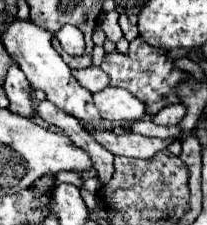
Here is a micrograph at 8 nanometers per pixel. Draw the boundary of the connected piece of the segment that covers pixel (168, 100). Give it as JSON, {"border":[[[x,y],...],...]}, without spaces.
{"border":[[[136,37],[134,41],[130,42],[128,52],[125,54],[118,50],[106,53],[106,57],[102,61],[102,71],[110,77],[110,85],[116,85],[116,87],[122,87],[122,89],[128,89],[130,93],[134,93],[146,105],[148,115],[156,115],[160,109],[180,103],[180,99],[176,95],[176,87],[184,79],[190,77],[188,73],[180,71],[174,65],[174,59],[168,57],[168,51],[150,47],[140,37]]]}

